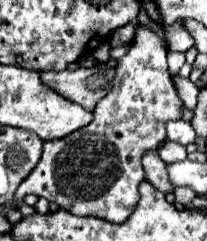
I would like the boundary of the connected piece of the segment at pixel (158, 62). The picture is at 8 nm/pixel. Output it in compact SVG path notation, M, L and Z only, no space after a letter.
M138 26L128 54L116 64L116 78L114 78L112 92L106 98L102 98L94 108L94 120L82 130L76 130L64 138L44 142L42 160L32 170L32 174L20 184L20 188L16 190L16 198L24 198L26 194L36 194L76 216L104 218L112 224L126 222L140 200L138 186L146 178L142 168L142 156L148 150L156 150L160 142L166 140L166 122L180 120L182 108L184 104L168 72L166 48L162 40L148 28Z

